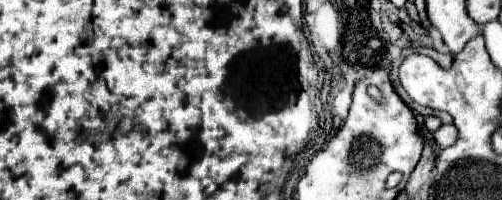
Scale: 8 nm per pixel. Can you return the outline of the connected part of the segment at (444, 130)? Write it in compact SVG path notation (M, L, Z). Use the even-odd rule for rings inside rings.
M441 125L435 133L433 133L433 137L435 137L435 141L437 141L437 145L439 147L449 147L449 145L453 145L455 143L455 137L457 137L457 129L453 127L453 125Z

